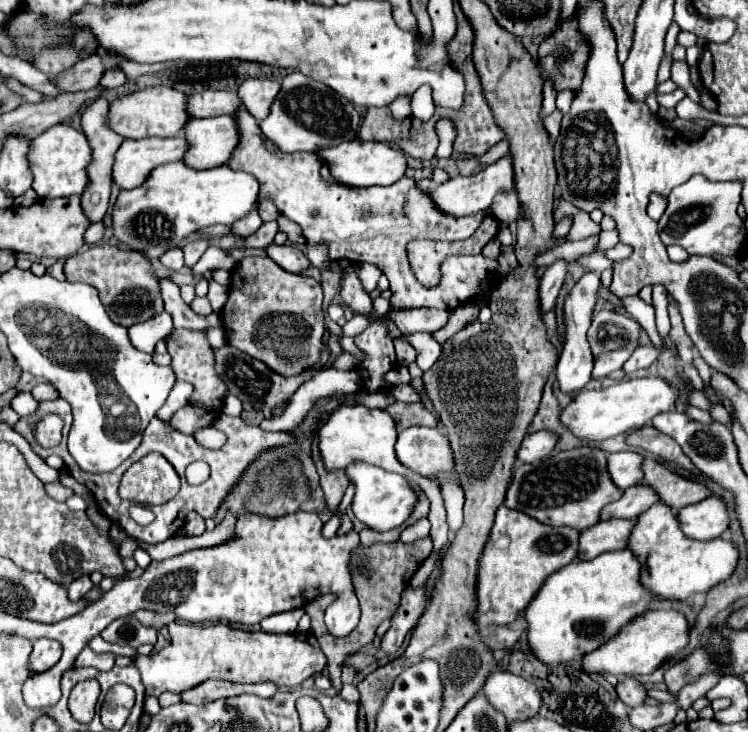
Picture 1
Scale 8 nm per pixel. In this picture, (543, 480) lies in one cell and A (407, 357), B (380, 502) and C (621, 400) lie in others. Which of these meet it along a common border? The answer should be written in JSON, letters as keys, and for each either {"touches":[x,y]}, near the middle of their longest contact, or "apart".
{"A":"apart","B":"apart","C":{"touches":[590,442]}}

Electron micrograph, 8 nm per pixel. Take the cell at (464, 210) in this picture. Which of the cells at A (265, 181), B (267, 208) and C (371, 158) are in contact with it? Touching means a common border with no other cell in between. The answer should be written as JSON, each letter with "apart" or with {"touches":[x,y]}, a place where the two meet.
{"A":{"touches":[449,215]},"B":"apart","C":"apart"}

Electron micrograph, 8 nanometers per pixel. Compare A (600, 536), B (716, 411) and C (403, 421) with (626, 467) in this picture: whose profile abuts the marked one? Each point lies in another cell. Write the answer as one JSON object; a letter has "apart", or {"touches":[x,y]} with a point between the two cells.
{"A":"apart","B":"apart","C":"apart"}

